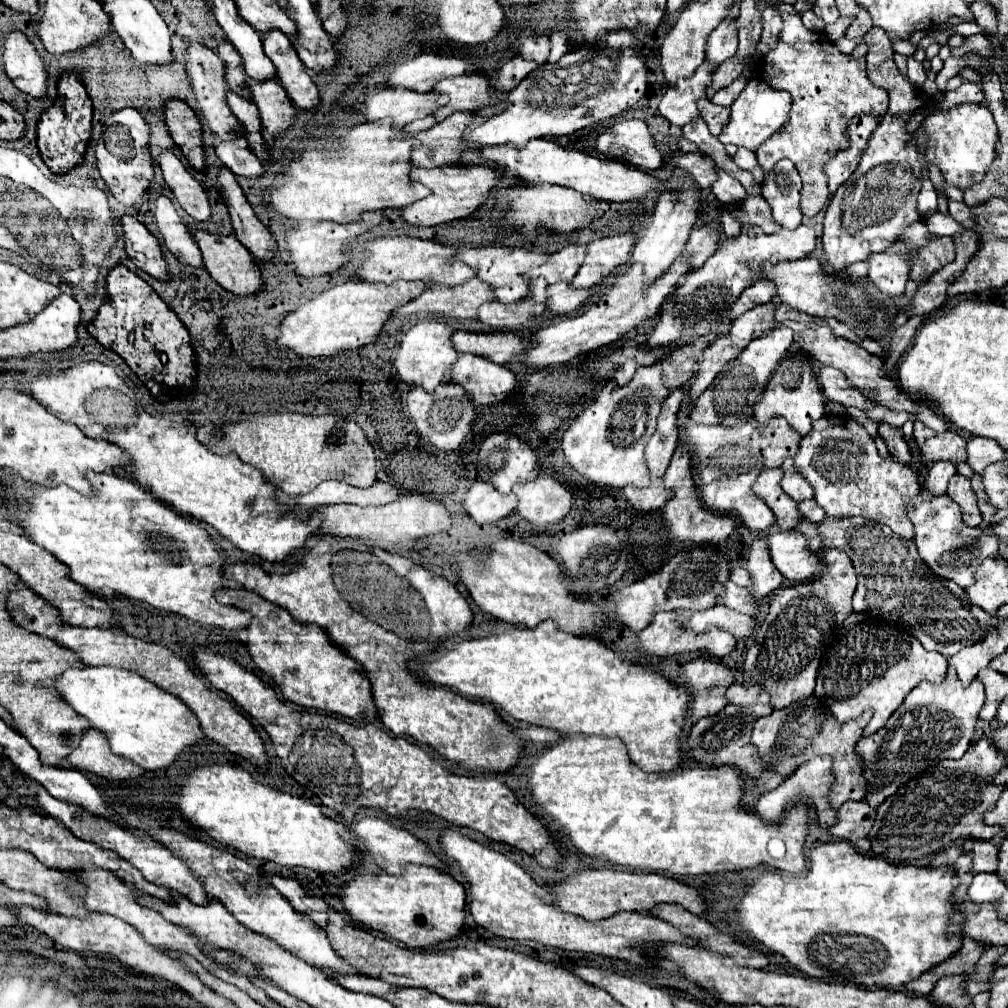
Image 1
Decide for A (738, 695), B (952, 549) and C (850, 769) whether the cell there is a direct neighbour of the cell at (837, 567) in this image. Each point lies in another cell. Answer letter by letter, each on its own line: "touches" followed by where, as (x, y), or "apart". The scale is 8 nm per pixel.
A: touches (761, 691)
B: apart
C: touches (792, 703)

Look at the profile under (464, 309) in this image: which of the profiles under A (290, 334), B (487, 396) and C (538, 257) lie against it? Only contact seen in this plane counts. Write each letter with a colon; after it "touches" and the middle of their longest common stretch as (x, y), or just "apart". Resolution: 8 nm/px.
A: touches (410, 299)
B: apart
C: touches (488, 284)

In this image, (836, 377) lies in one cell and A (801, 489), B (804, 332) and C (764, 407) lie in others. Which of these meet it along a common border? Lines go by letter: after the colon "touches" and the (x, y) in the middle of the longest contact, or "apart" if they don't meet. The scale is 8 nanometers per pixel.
A: apart
B: touches (845, 377)
C: touches (819, 385)

